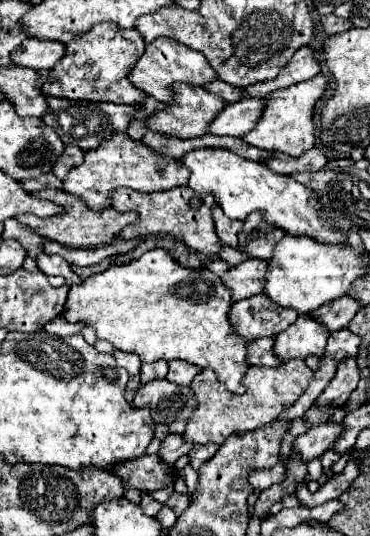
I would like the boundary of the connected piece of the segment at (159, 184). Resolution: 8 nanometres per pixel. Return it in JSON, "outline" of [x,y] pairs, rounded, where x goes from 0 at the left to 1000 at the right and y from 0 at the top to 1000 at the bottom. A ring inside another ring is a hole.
{"outline":[[[305,248],[289,263],[278,263],[262,278],[230,282],[224,304],[197,312],[181,326],[181,338],[170,334],[170,356],[224,371],[241,390],[268,394],[295,386],[289,368],[316,349],[343,349],[376,360],[414,360],[414,356],[451,356],[468,349],[495,345],[495,308],[478,297],[441,293],[435,285],[419,285],[381,263],[349,259],[338,248]]]}

